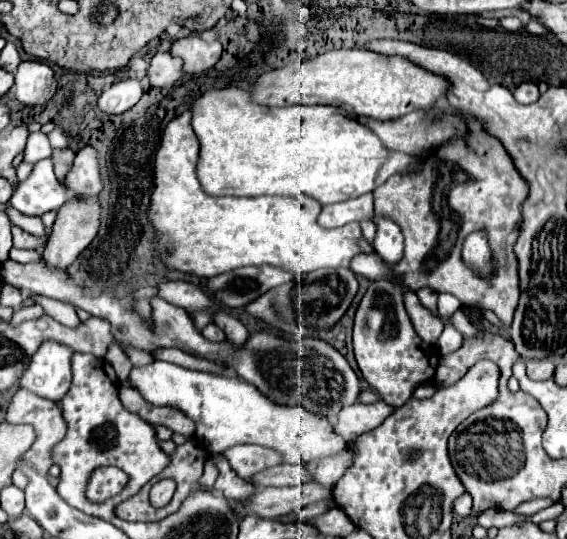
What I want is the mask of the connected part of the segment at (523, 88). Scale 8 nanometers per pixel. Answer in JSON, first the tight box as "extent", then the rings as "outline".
{"extent":[514,82,540,105],"outline":[[[524,82],[514,90],[516,102],[528,105],[536,102],[540,98],[540,91],[536,82]]]}

